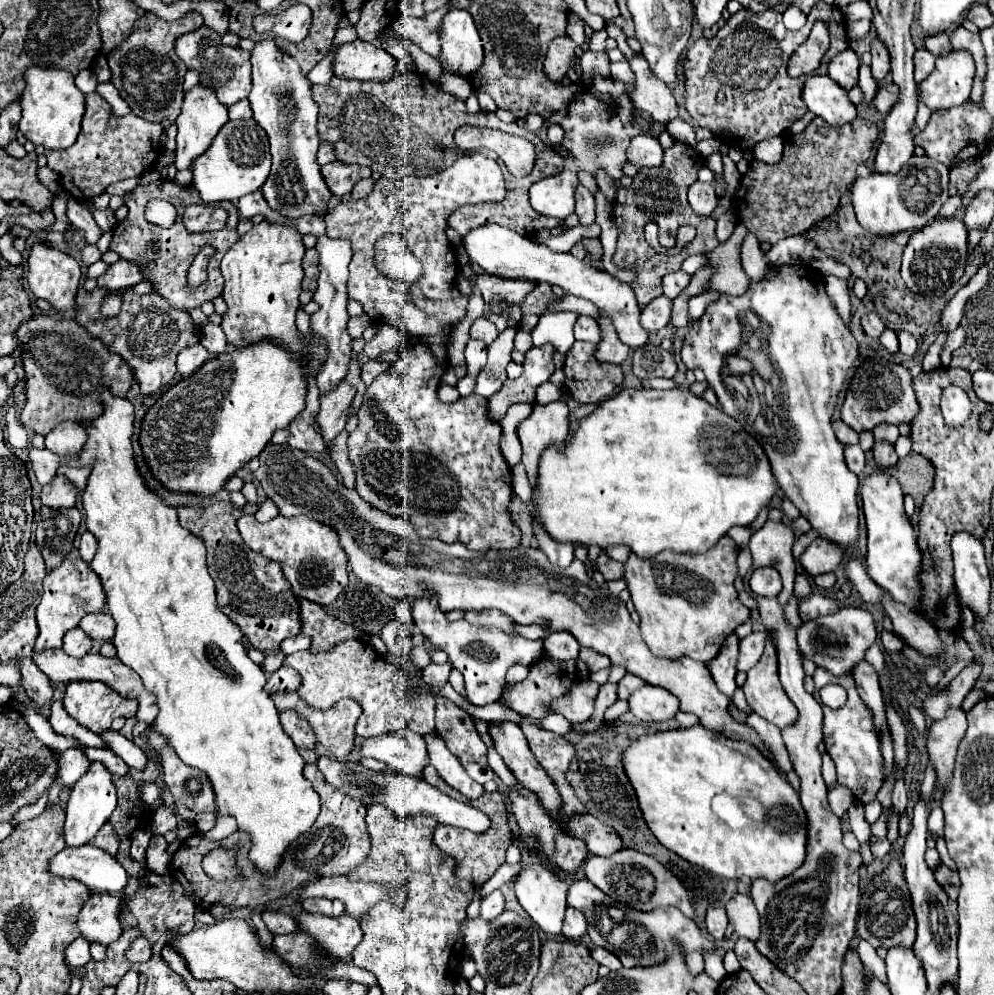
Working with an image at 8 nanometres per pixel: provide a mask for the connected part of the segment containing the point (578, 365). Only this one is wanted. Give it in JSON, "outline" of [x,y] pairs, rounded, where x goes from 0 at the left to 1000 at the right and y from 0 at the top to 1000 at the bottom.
{"outline":[[[577,344],[569,356],[567,392],[584,404],[606,404],[626,386],[626,370],[600,364],[598,350],[600,346]]]}

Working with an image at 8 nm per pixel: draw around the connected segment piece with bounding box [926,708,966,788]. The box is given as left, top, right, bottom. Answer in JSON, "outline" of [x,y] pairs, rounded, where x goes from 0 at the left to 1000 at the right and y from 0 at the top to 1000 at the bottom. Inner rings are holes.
{"outline":[[[956,712],[952,722],[946,726],[940,726],[936,730],[934,738],[934,758],[938,762],[938,768],[944,776],[942,788],[946,792],[952,792],[952,786],[958,782],[958,772],[960,772],[960,760],[962,752],[972,736],[972,718],[970,714],[960,714]]]}

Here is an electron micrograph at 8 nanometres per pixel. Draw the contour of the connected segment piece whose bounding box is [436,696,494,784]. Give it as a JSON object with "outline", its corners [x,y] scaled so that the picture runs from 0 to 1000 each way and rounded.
{"outline":[[[439,699],[439,736],[449,746],[451,754],[461,760],[475,784],[489,788],[497,782],[495,772],[489,766],[489,748],[471,716],[459,710],[455,704]]]}

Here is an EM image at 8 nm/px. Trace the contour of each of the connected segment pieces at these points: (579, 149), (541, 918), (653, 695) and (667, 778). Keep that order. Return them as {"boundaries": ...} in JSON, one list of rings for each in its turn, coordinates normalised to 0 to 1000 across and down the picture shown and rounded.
{"boundaries":[[[[598,78],[594,88],[584,98],[573,103],[569,119],[563,125],[569,133],[565,147],[571,149],[577,159],[584,159],[584,171],[596,175],[600,169],[608,169],[616,181],[626,179],[626,165],[630,163],[630,149],[634,139],[644,135],[638,129],[636,111],[638,105],[634,96],[630,96],[626,82],[616,78]]],[[[533,870],[527,872],[519,880],[519,903],[523,911],[529,915],[529,919],[553,941],[553,943],[563,943],[565,941],[565,927],[567,927],[567,917],[571,913],[569,909],[569,892],[571,888],[565,886],[557,876],[545,872],[545,870]]],[[[648,687],[634,702],[634,716],[646,726],[674,724],[682,716],[682,702],[670,691]]],[[[696,730],[696,732],[682,732],[682,734],[672,734],[672,736],[662,736],[662,738],[652,738],[646,740],[644,744],[636,746],[634,752],[628,756],[628,772],[630,778],[642,798],[642,806],[644,812],[648,816],[650,828],[654,830],[656,838],[662,842],[662,846],[666,846],[666,850],[670,850],[672,854],[680,856],[682,860],[686,860],[688,864],[692,864],[694,868],[700,868],[720,880],[726,882],[736,882],[736,884],[761,884],[761,882],[769,882],[773,886],[783,886],[791,880],[795,880],[799,874],[803,874],[807,870],[807,866],[811,864],[811,842],[813,842],[813,824],[811,824],[811,816],[805,808],[803,796],[793,788],[793,784],[781,774],[781,770],[757,748],[753,746],[744,746],[744,744],[734,744],[726,738],[720,738],[716,734],[710,734],[708,730]]]]}

